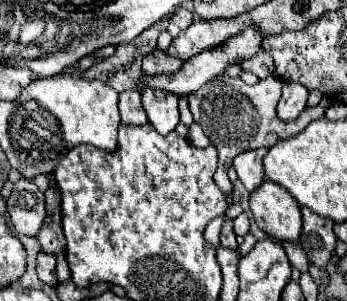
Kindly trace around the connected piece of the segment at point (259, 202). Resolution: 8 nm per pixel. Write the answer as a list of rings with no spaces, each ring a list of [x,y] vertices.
[[[265,179],[249,197],[251,213],[267,235],[281,241],[297,241],[301,235],[299,203],[277,183]]]

